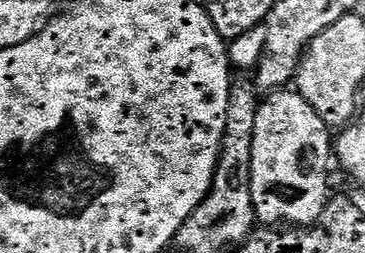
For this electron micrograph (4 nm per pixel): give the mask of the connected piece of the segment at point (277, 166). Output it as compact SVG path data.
M294 89L267 94L256 113L256 129L252 137L250 180L257 222L262 225L293 225L298 229L317 223L328 202L326 182L330 179L330 163L332 167L332 131L324 121L320 121L316 109L312 109L312 105L308 105L308 101L304 101L304 97Z

